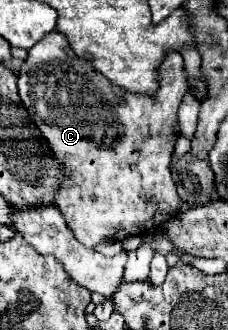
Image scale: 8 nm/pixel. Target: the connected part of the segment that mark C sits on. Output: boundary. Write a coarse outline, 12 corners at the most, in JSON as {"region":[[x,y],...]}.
{"region":[[48,33],[20,99],[66,169],[76,239],[122,241],[188,209],[170,177],[188,91],[112,85]]}

